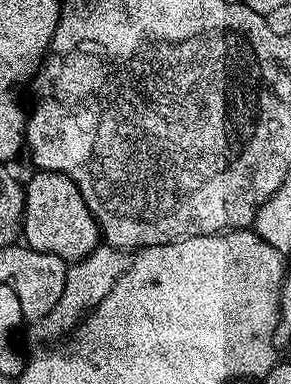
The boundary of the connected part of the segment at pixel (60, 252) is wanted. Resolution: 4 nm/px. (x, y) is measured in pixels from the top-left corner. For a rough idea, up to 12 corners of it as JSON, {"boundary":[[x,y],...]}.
{"boundary":[[36,170],[23,193],[22,242],[78,263],[99,222],[60,171]]}

